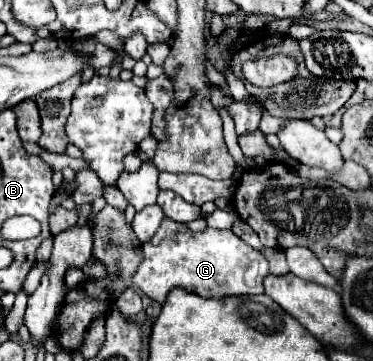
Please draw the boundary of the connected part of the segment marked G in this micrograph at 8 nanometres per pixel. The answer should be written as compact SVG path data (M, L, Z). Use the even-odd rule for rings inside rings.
M162 221L150 241L142 245L144 259L138 265L132 283L152 301L164 305L168 293L180 287L188 293L222 299L230 295L258 295L264 293L262 281L268 277L266 257L244 243L232 231L218 231L206 227L204 231L192 231L178 221Z

